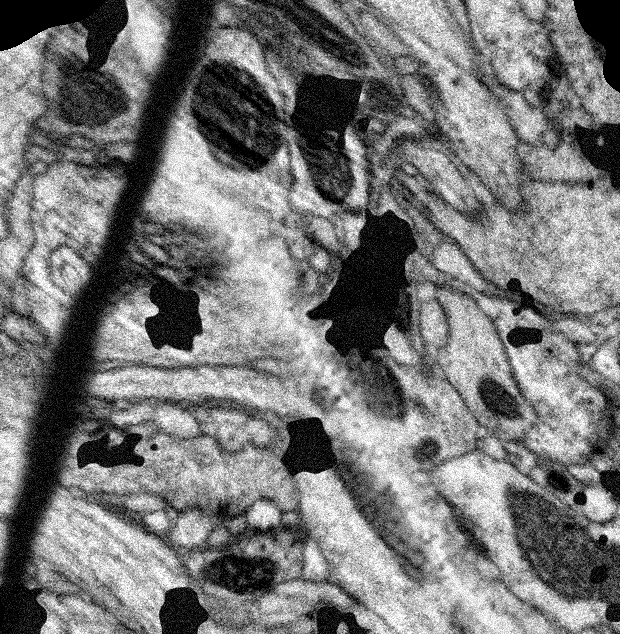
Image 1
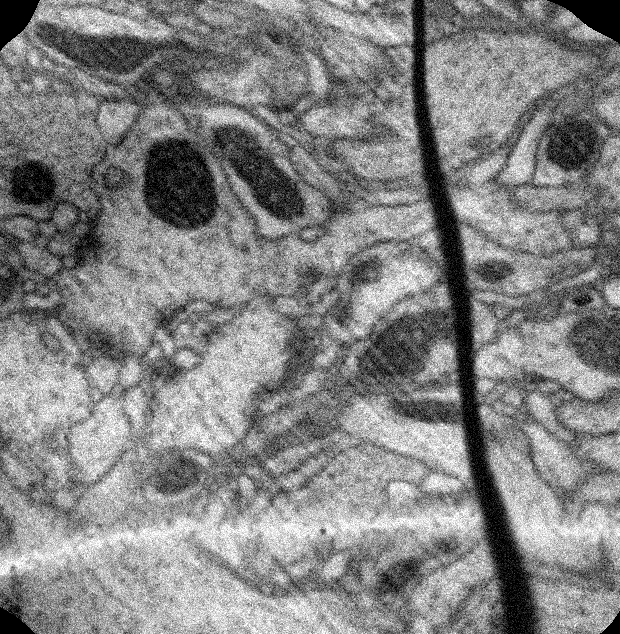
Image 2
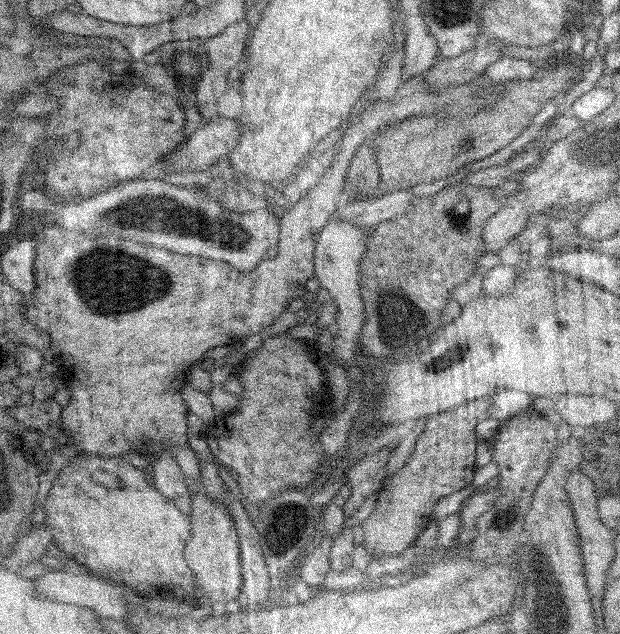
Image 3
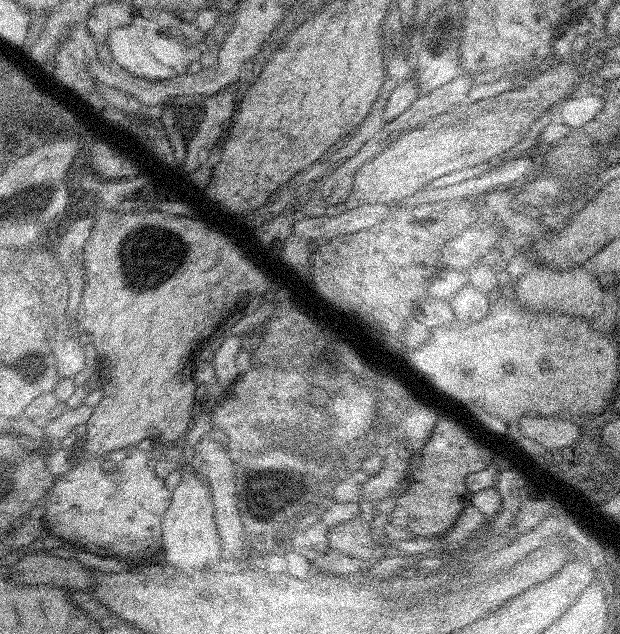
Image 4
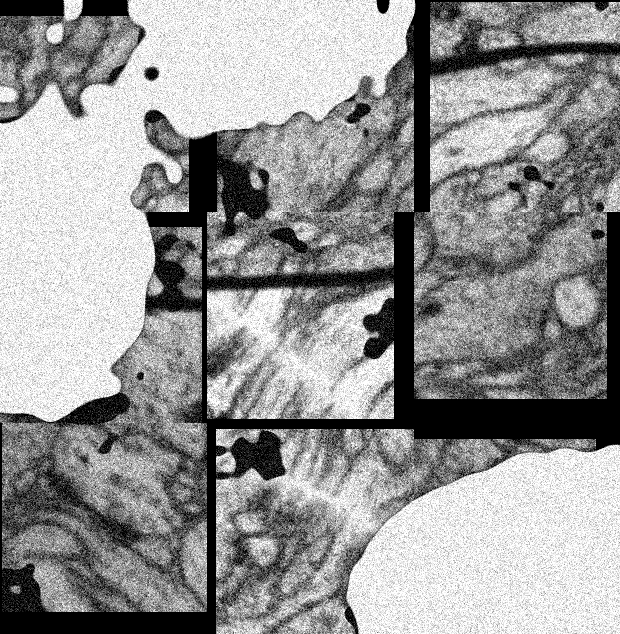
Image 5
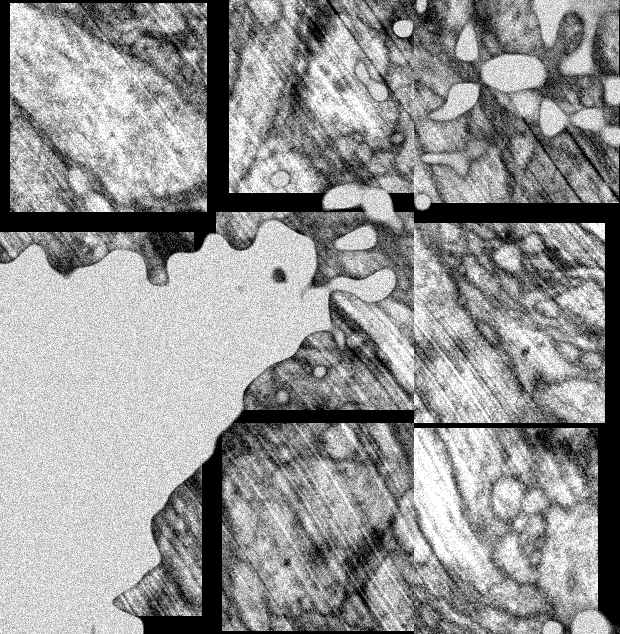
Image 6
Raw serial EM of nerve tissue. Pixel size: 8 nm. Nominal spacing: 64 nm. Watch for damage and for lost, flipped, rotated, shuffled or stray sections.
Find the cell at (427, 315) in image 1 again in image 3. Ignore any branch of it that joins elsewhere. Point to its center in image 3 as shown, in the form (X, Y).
(365, 173)

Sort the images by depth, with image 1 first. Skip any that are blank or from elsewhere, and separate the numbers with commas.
1, 2, 3, 4, 5, 6

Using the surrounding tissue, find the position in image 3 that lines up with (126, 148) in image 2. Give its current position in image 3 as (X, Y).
(42, 283)

